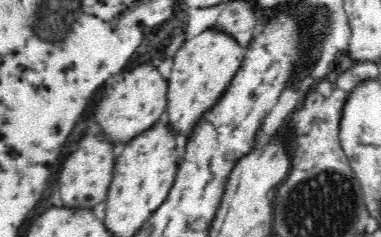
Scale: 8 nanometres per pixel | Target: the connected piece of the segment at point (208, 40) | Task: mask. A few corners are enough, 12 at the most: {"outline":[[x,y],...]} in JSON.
{"outline":[[205,30],[175,54],[169,125],[189,136],[239,70],[243,50]]}

